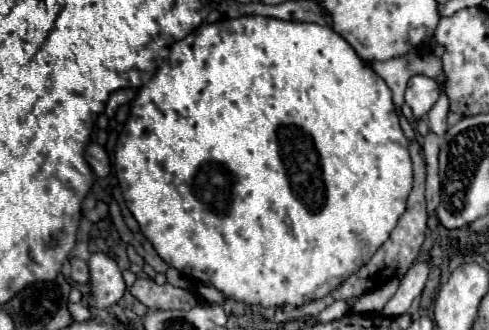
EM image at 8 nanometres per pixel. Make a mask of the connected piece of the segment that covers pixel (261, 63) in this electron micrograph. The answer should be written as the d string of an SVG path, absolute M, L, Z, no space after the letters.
M239 16L213 24L201 24L183 40L159 52L161 64L153 78L139 88L115 150L115 174L127 208L153 244L157 254L183 276L197 278L219 288L227 298L261 306L303 306L333 292L345 278L357 272L389 238L413 184L409 140L405 138L391 90L377 72L333 28L313 22L289 22L265 16Z

